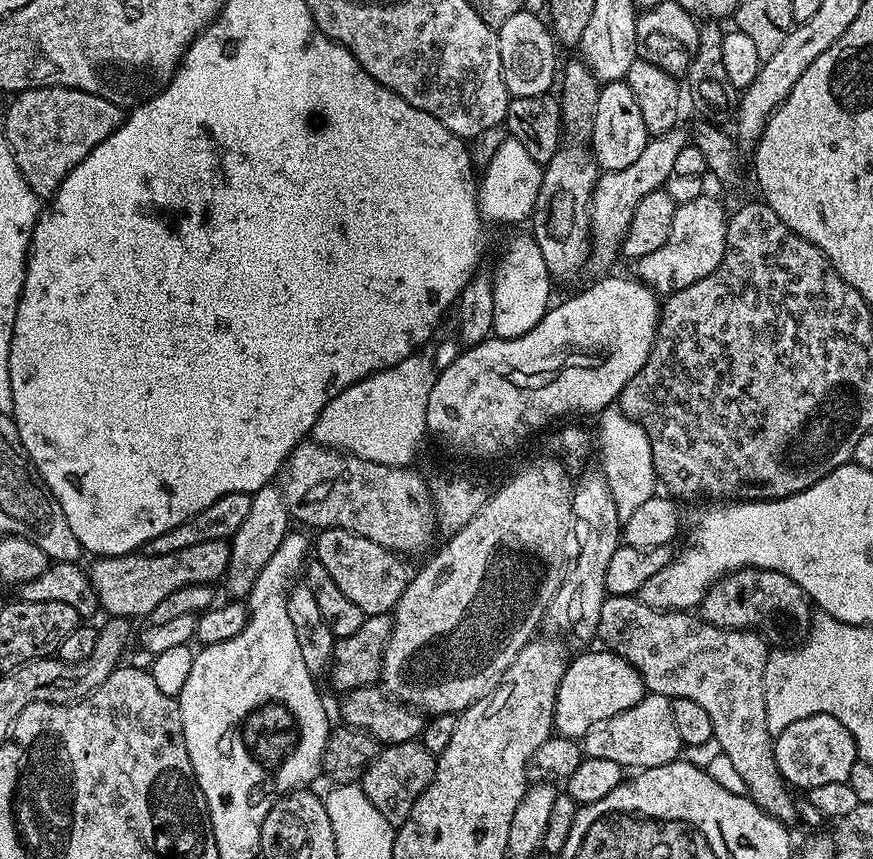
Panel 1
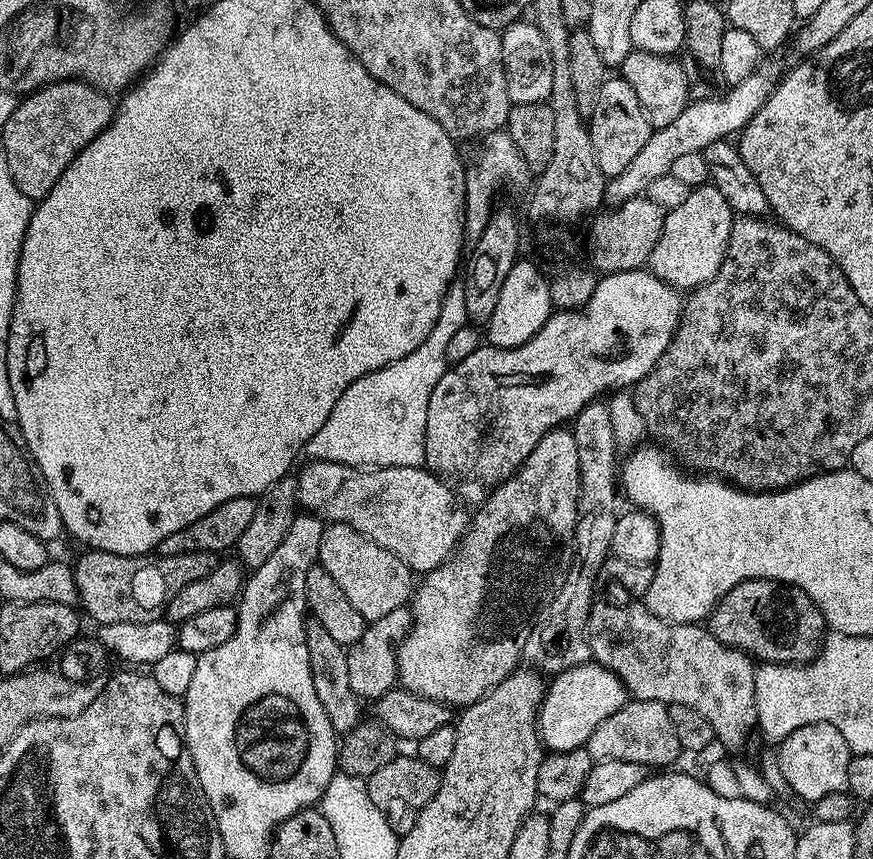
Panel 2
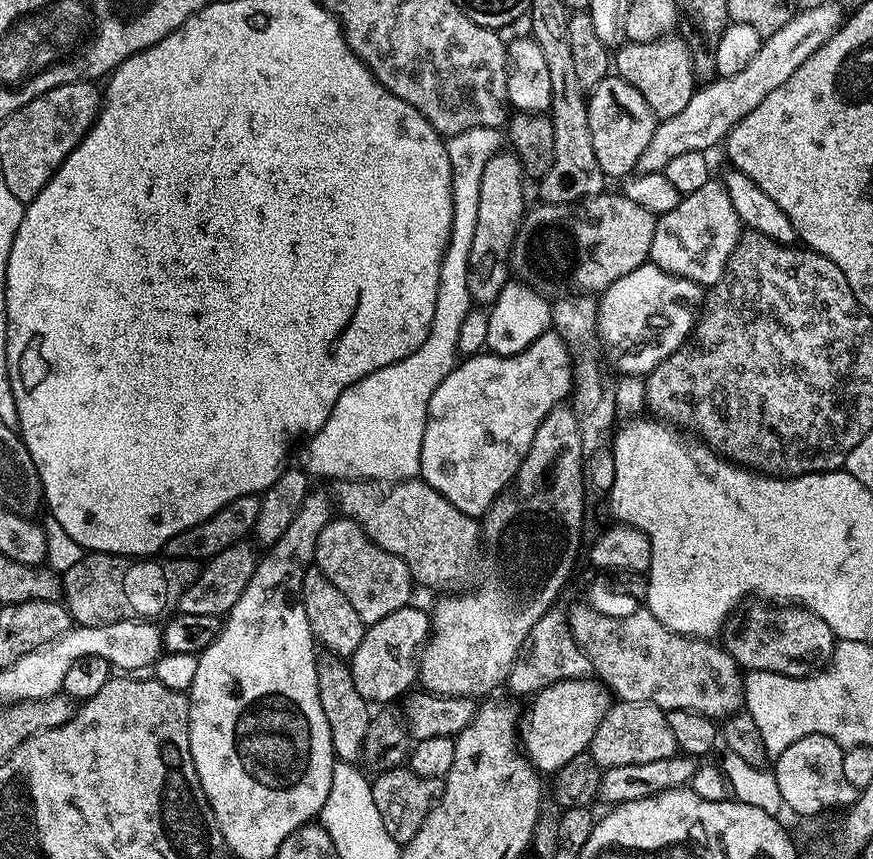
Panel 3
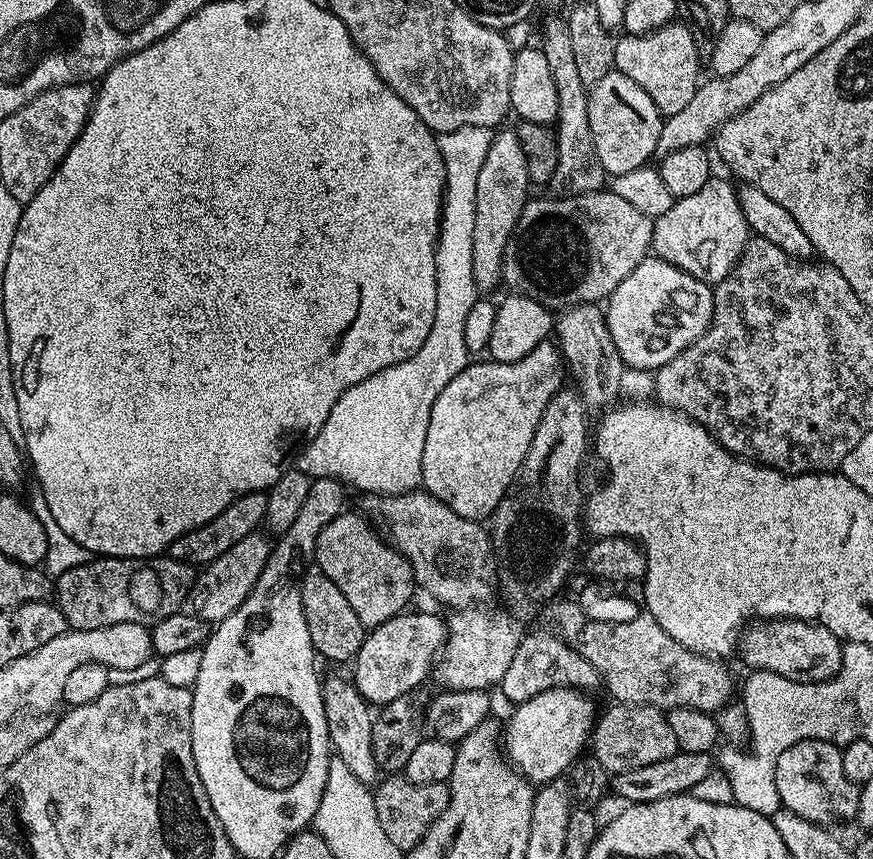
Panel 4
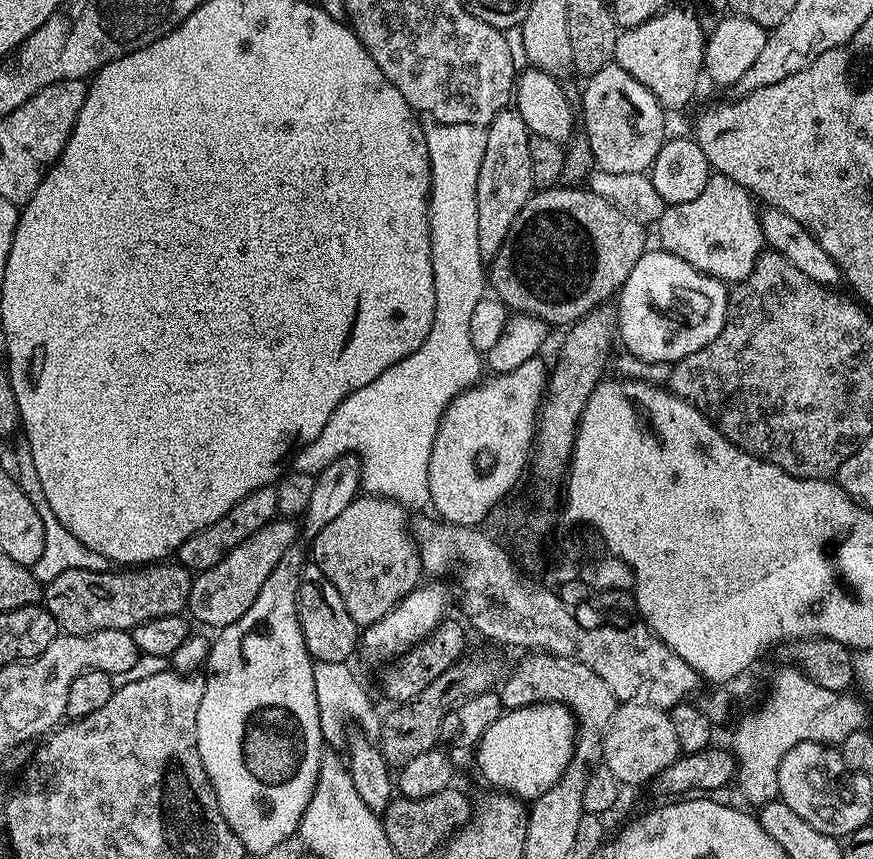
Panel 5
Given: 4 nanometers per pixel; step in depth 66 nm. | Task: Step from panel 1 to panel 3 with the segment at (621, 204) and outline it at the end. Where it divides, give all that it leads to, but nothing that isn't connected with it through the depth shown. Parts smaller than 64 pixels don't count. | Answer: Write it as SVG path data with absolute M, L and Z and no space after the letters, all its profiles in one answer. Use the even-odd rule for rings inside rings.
M825 2L822 6L806 8L797 11L795 16L782 26L772 36L763 37L758 54L748 63L739 74L721 76L715 80L707 81L703 86L697 87L696 93L686 102L686 107L674 118L666 118L657 123L654 138L646 146L642 158L638 158L636 172L663 172L666 162L671 162L676 155L687 152L707 153L716 143L723 141L734 125L742 122L770 90L782 86L814 50L818 50L829 38L836 33L842 23L841 7L832 2Z

